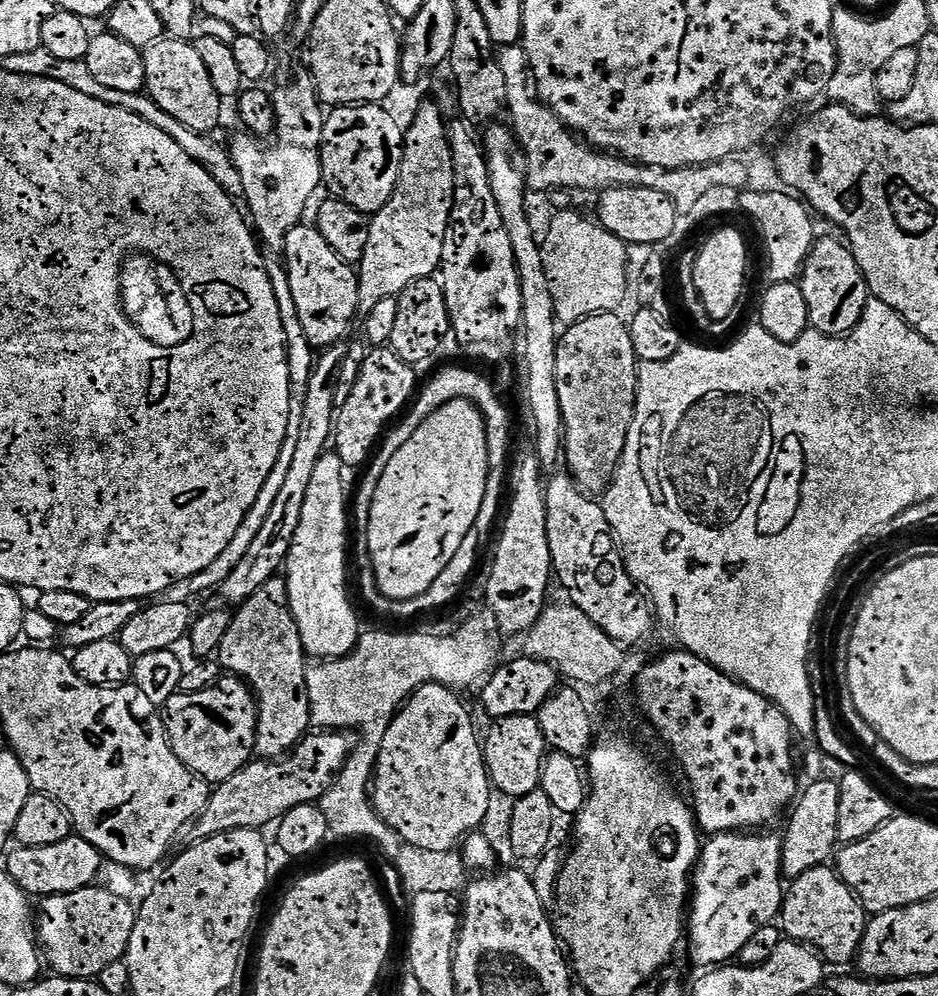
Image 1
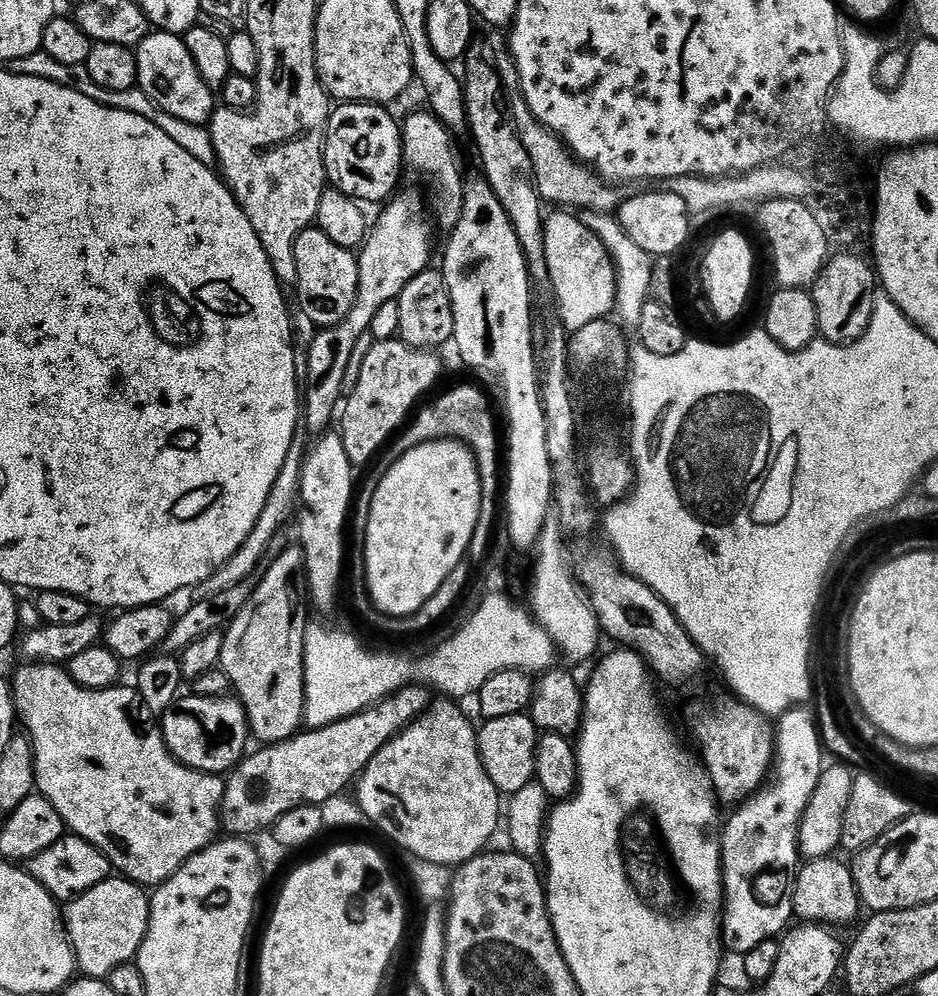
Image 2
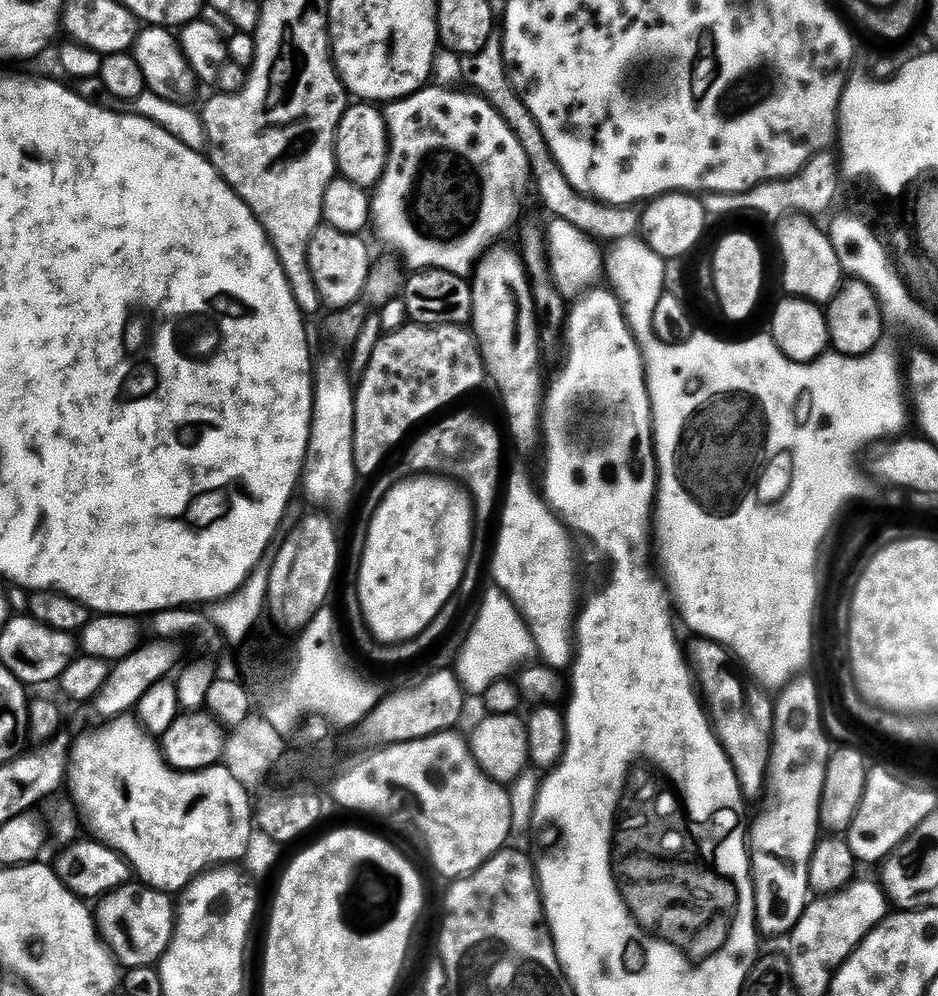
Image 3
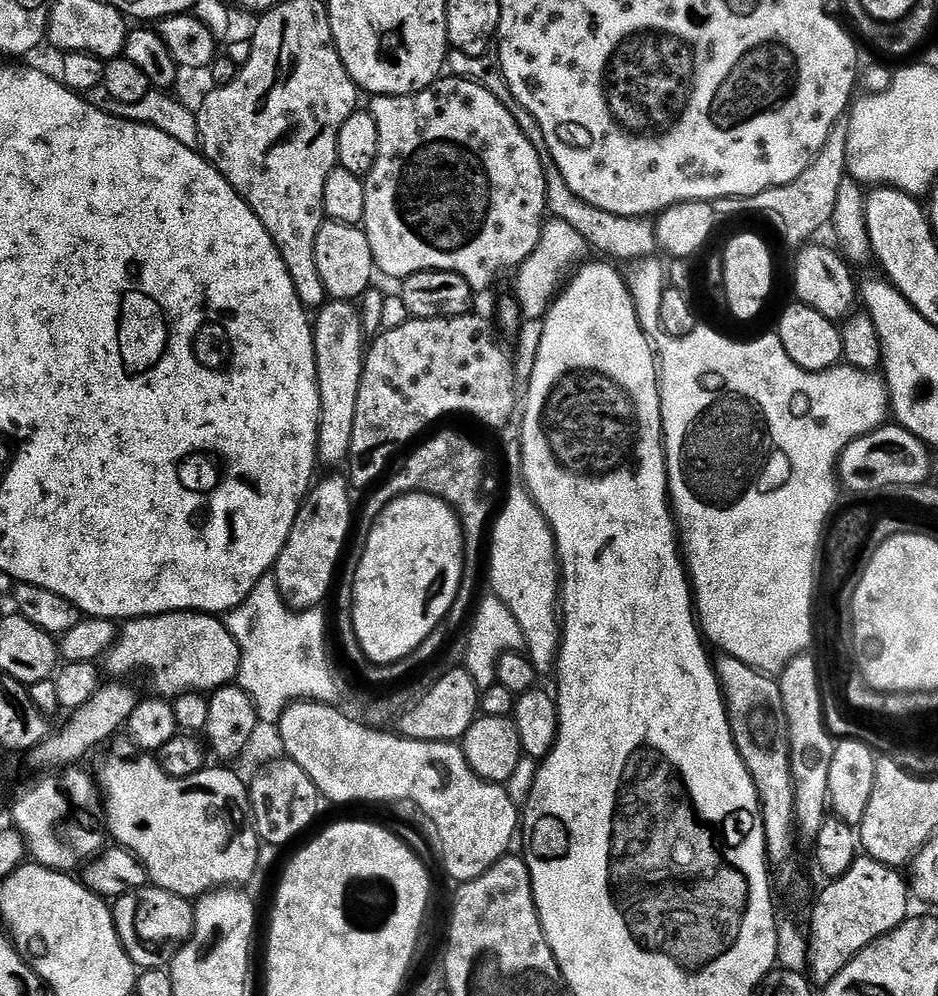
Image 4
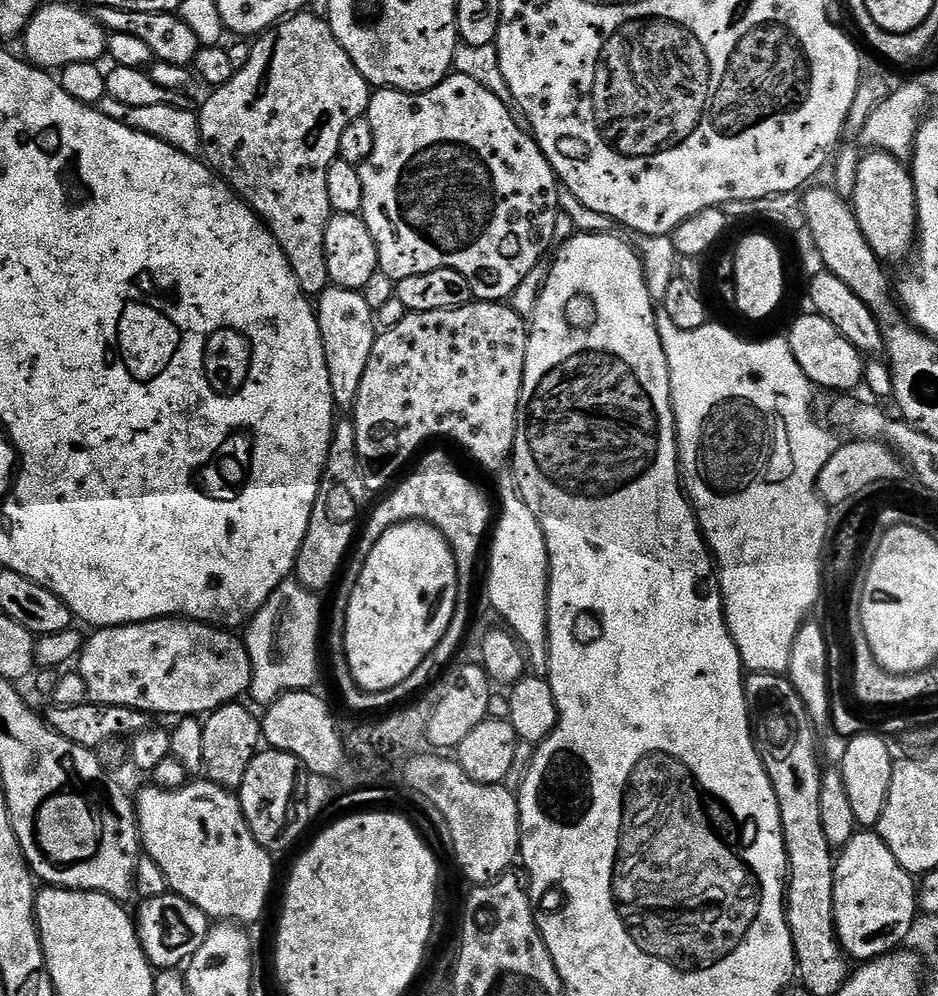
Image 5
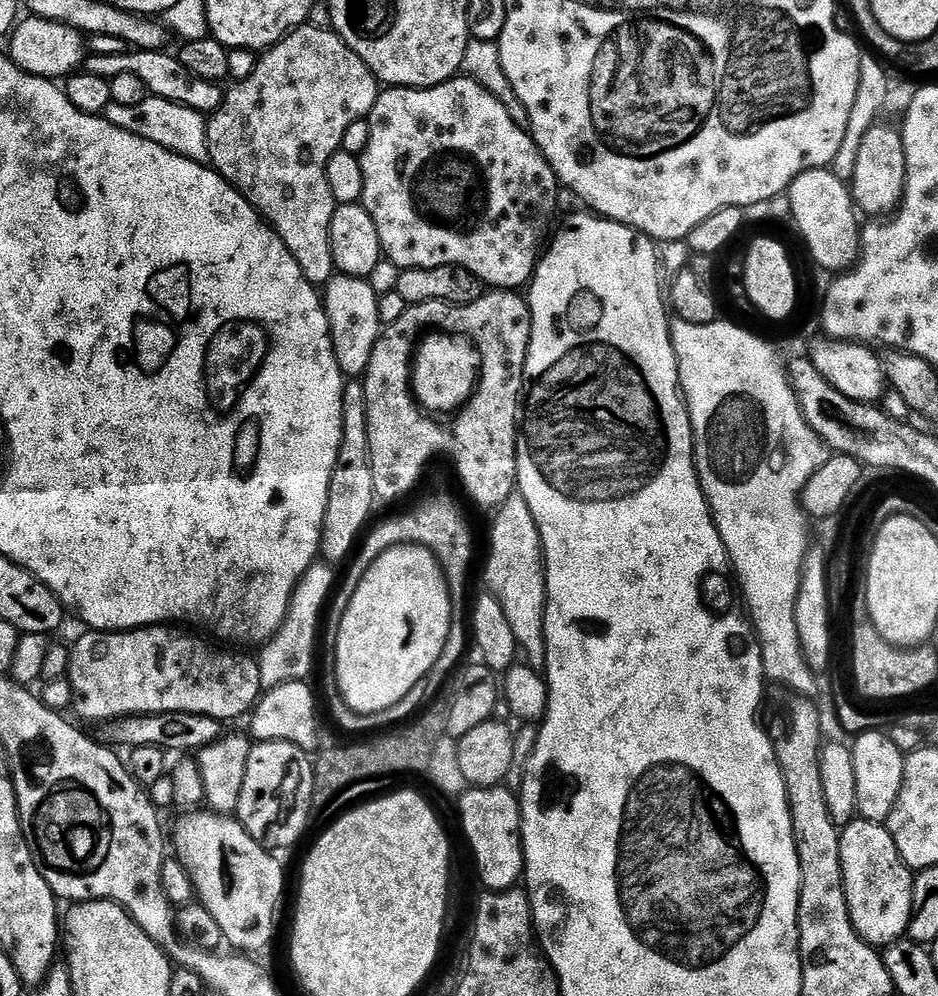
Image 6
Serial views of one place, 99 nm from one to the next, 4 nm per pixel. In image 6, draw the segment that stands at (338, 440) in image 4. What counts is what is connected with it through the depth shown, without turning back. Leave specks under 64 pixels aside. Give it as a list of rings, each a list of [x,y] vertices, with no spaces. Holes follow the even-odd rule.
[[[333,275],[322,292],[324,313],[330,326],[334,354],[341,372],[348,378],[363,377],[370,366],[370,354],[382,331],[378,302],[380,297],[368,284],[367,279],[359,276]]]

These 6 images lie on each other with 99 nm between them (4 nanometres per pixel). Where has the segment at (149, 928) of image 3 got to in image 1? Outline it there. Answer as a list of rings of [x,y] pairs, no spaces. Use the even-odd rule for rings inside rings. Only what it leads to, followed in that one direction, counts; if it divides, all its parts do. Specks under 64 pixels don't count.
[[[89,886],[61,896],[43,897],[39,904],[34,935],[47,967],[49,964],[55,975],[67,976],[70,980],[92,980],[98,978],[110,962],[125,959],[138,915],[133,901],[118,898],[118,894],[110,894],[99,886]]]

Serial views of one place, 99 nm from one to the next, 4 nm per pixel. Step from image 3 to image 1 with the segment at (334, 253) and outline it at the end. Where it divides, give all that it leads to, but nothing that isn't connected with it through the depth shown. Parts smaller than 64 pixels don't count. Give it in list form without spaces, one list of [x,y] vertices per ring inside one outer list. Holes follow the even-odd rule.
[[[301,222],[296,225],[284,239],[282,253],[284,268],[290,278],[290,291],[294,294],[294,306],[298,306],[298,318],[302,318],[302,330],[306,330],[306,338],[312,343],[313,349],[328,349],[332,345],[339,345],[352,328],[352,319],[359,313],[359,280],[357,269],[346,263],[322,238],[322,234],[311,223]]]

